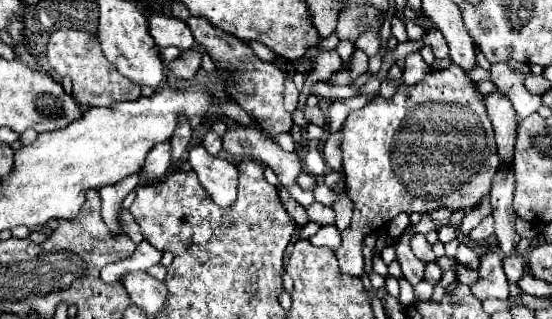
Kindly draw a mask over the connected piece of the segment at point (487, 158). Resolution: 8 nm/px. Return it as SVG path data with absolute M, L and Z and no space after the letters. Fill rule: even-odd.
M454 63L440 71L430 71L430 83L398 85L392 99L380 95L372 97L362 109L352 111L342 127L342 165L346 175L346 193L354 201L354 217L346 231L342 231L342 245L336 251L342 273L360 277L364 271L362 241L366 235L390 223L398 213L426 213L440 207L468 209L488 195L492 177L498 171L498 155L494 143L494 129L486 115L484 101L472 87L468 75Z

